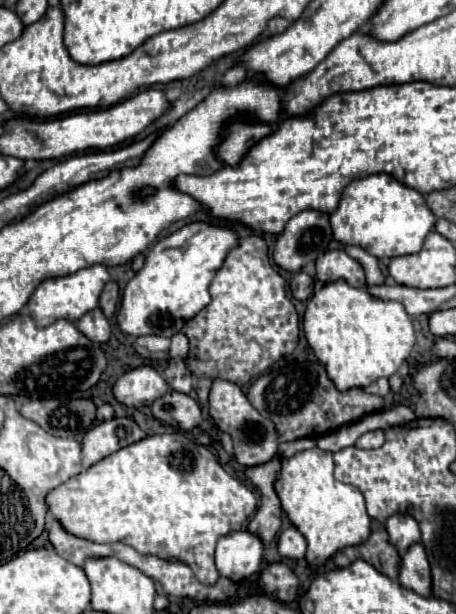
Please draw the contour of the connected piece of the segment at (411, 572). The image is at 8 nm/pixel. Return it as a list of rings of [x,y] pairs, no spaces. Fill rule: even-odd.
[[[415,544],[401,558],[399,584],[415,590],[419,596],[431,596],[431,568],[423,544]]]

